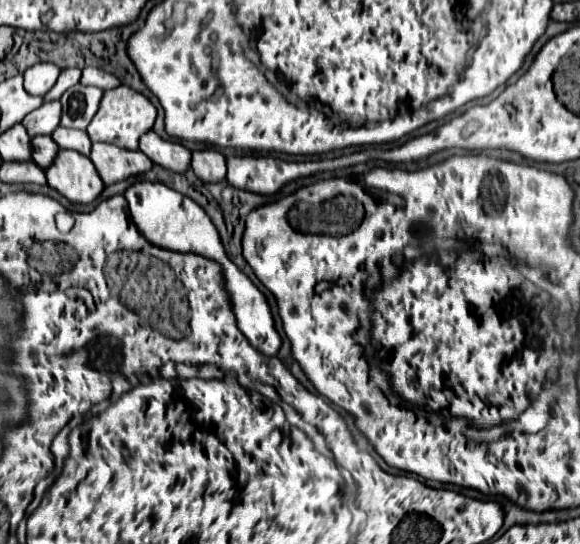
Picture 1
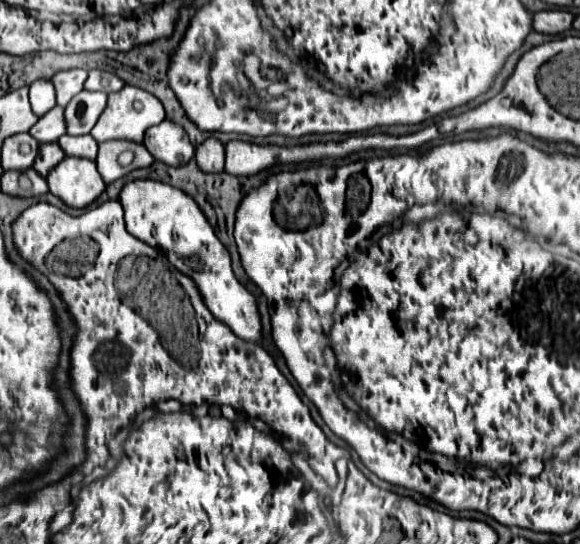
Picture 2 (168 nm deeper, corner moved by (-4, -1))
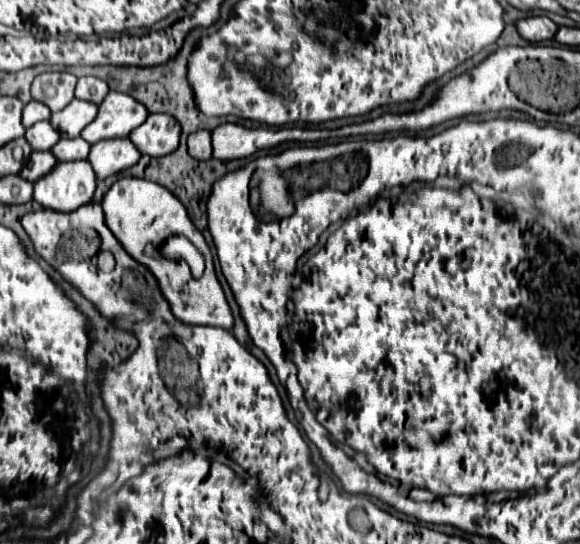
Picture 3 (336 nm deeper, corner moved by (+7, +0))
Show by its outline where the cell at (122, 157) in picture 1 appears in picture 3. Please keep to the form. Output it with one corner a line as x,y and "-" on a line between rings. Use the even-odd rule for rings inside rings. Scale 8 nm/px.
128,137
94,143
88,155
88,161
98,180
136,165
138,159
140,159
140,151
134,147
134,143

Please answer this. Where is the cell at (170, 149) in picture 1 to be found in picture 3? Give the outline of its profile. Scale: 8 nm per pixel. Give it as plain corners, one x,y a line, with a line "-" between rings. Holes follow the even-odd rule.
152,113
140,127
130,133
130,139
140,153
150,157
164,157
178,149
180,125
172,115

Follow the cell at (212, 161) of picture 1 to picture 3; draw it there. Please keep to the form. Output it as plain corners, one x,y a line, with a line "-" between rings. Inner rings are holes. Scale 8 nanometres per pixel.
196,131
192,137
188,137
188,153
190,157
198,161
212,159
212,143
210,143
210,131

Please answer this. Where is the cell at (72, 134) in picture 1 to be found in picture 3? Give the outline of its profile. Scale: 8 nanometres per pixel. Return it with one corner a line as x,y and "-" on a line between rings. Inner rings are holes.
76,137
76,139
60,139
54,147
52,147
52,153
56,155
58,161
78,161
78,159
86,159
88,157
88,151
90,151
90,143
84,141
82,137

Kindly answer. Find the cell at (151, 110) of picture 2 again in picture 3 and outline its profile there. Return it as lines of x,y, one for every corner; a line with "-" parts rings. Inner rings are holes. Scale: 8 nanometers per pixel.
110,91
100,103
96,119
82,129
82,137
88,143
98,143
114,137
128,137
132,129
142,125
148,117
148,109
134,97

